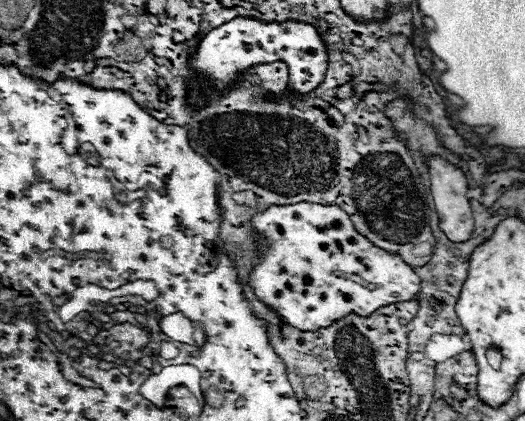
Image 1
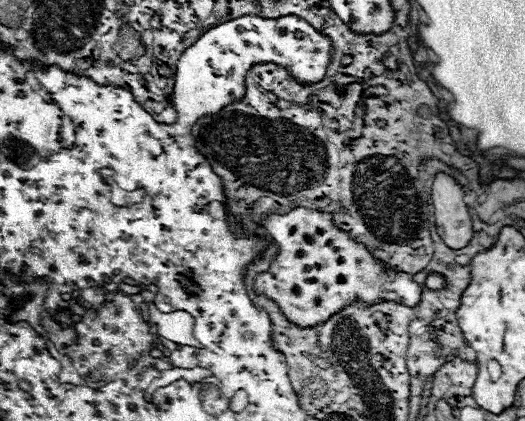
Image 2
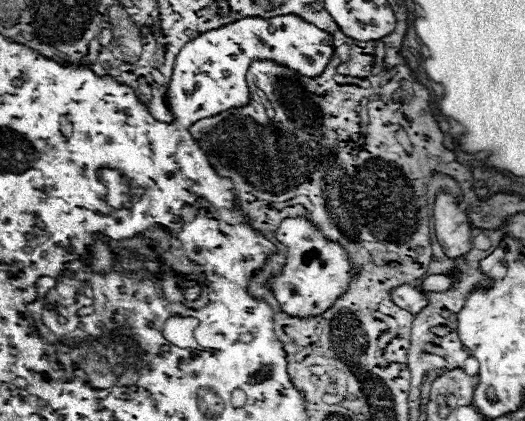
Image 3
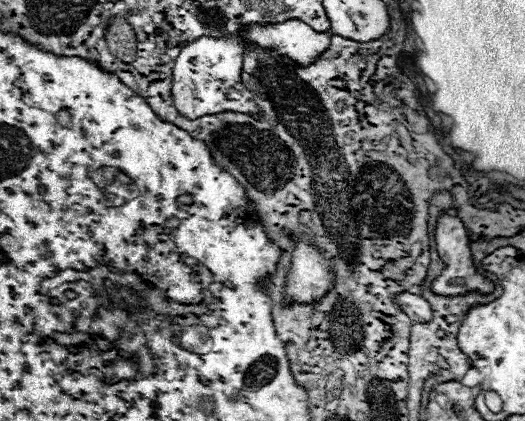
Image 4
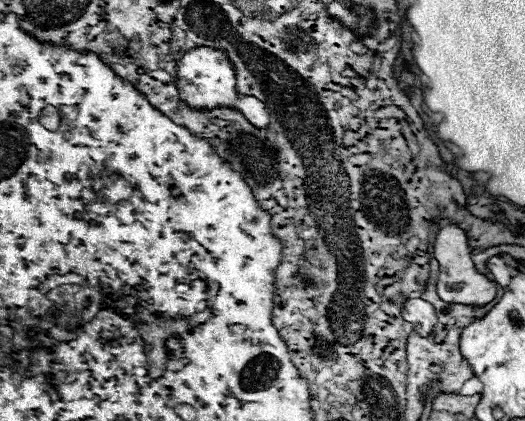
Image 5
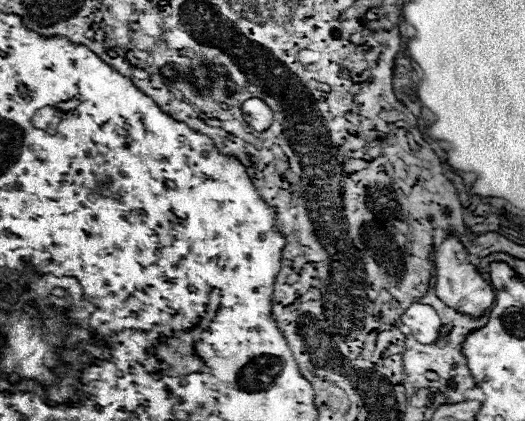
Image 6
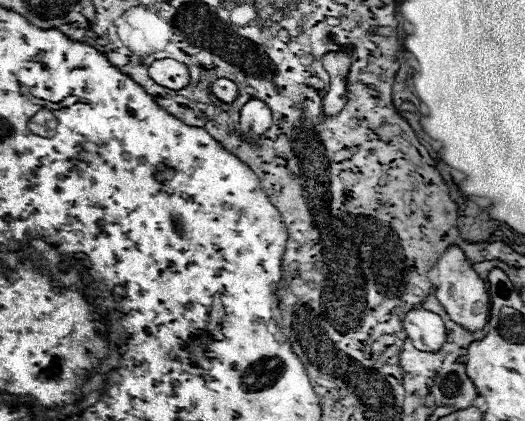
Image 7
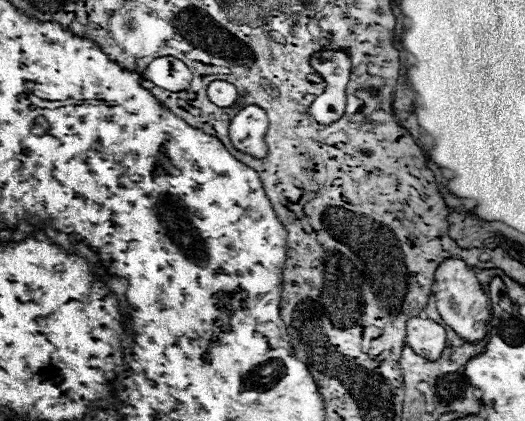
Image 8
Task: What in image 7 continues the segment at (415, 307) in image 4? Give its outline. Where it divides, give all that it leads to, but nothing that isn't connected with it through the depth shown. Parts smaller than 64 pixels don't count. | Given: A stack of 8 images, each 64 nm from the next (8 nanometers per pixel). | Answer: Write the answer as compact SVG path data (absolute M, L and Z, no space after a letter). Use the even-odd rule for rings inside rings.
M414 308L404 318L404 330L418 350L438 350L446 340L446 328L438 314L426 308Z

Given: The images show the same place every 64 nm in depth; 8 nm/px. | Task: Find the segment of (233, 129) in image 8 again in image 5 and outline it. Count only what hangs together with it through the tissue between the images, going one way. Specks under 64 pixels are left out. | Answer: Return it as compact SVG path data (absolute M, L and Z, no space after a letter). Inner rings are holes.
M208 46L192 48L192 50L184 52L176 70L178 70L176 90L180 94L180 100L184 100L184 104L188 104L188 108L196 108L196 110L202 110L202 108L206 108L206 110L236 108L258 128L264 128L270 122L268 110L262 104L256 104L256 98L244 96L244 94L240 96L236 92L236 68L222 50L208 48Z

